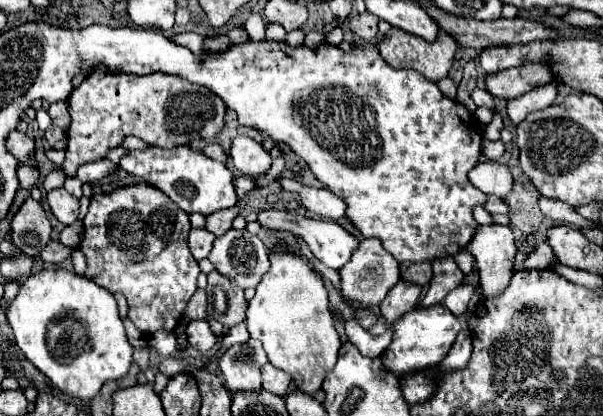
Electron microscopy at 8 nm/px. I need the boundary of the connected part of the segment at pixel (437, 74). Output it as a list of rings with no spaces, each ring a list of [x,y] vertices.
[[[391,28],[379,42],[379,52],[389,66],[393,66],[393,68],[413,68],[433,82],[437,82],[437,80],[441,80],[449,74],[457,48],[459,48],[457,40],[451,34],[447,34],[445,30],[439,30],[435,42],[427,42],[423,38],[411,38],[411,34],[405,34],[399,28]]]

